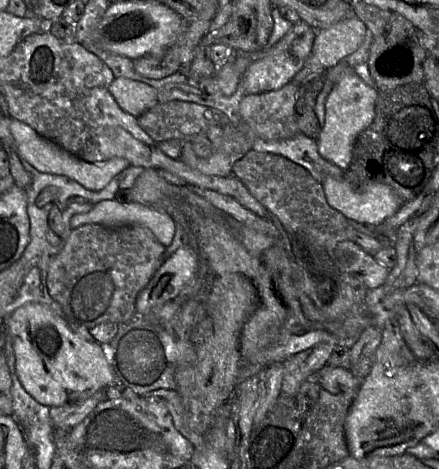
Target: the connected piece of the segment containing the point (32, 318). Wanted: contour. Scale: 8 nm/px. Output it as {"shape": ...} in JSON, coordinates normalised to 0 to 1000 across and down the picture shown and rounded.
{"shape":[[[66,646],[36,659],[18,680],[11,678],[11,710],[30,725],[36,795],[50,823],[96,864],[132,868],[178,859],[267,819],[262,795],[232,736],[171,712],[148,678],[98,648]]]}

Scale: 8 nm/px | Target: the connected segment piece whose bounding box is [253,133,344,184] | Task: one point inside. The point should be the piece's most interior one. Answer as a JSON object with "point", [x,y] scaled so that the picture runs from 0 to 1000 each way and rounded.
{"point":[683,318]}

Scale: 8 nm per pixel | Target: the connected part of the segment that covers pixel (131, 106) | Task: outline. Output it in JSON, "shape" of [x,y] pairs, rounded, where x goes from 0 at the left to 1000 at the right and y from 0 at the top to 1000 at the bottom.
{"shape":[[[264,166],[251,183],[251,196],[271,226],[310,252],[362,220],[349,186],[294,166]]]}

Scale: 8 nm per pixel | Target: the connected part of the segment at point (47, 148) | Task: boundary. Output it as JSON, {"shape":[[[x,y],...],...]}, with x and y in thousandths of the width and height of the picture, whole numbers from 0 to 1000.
{"shape":[[[32,252],[23,258],[23,279],[32,292],[46,330],[87,365],[107,371],[150,375],[207,407],[232,405],[253,382],[298,354],[292,341],[269,335],[232,345],[196,345],[185,341],[141,318],[128,305],[96,292],[59,262]]]}

